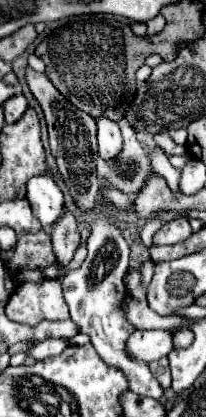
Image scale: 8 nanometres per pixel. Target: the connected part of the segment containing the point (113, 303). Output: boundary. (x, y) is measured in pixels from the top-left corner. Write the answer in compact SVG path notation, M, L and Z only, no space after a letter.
M99 207L101 217L93 223L91 237L87 239L87 257L81 263L79 269L69 271L61 285L63 295L71 311L71 321L77 325L79 333L87 333L91 337L91 345L99 353L99 357L117 369L121 369L129 381L129 389L143 397L159 399L163 395L163 387L149 371L149 365L143 361L137 361L129 357L125 341L135 331L135 327L127 321L123 307L123 301L127 297L127 287L123 283L123 277L129 271L129 245L125 243L117 219L107 211L107 207Z

